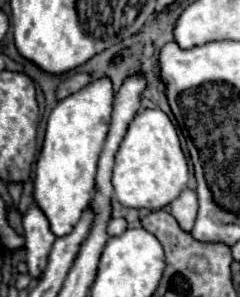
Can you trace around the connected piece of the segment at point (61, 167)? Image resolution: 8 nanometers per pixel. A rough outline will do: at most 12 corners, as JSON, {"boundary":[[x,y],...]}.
{"boundary":[[92,80],[48,118],[34,204],[72,232],[94,194],[114,92]]}

